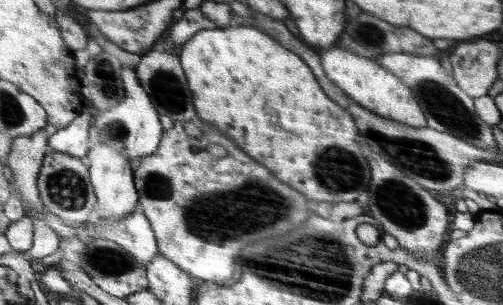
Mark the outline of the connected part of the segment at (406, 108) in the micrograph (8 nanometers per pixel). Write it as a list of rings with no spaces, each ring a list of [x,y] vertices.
[[[332,49],[322,55],[322,67],[330,81],[334,81],[346,95],[368,111],[405,123],[410,127],[427,126],[426,118],[407,84],[378,61],[364,57],[364,53],[348,53],[342,49]]]

